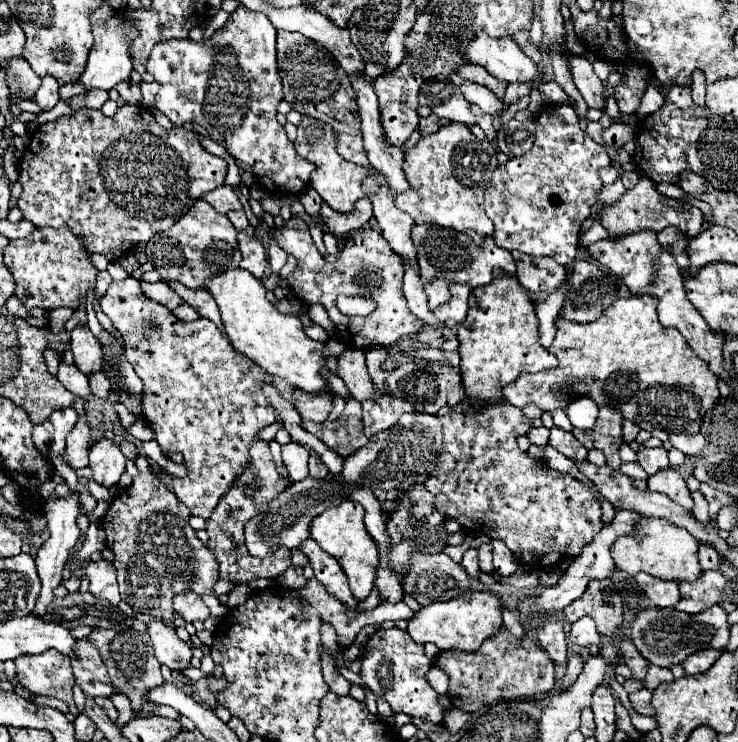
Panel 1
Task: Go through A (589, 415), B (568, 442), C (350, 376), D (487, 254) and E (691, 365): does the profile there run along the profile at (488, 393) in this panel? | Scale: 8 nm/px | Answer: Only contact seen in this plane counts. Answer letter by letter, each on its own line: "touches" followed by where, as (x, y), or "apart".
A: apart
B: apart
C: apart
D: touches (493, 277)
E: touches (533, 372)

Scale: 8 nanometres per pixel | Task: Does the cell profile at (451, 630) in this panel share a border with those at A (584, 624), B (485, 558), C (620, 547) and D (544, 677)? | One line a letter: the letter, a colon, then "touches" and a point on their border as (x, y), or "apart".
A: apart
B: apart
C: apart
D: touches (477, 648)

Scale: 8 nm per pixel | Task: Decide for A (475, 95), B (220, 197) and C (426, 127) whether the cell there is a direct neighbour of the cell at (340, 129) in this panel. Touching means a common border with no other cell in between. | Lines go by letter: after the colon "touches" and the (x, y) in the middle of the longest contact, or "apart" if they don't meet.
A: apart
B: apart
C: apart

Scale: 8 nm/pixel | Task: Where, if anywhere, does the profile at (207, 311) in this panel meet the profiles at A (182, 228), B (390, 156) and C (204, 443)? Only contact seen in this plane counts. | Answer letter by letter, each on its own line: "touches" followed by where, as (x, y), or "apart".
A: touches (181, 284)
B: apart
C: touches (213, 323)

